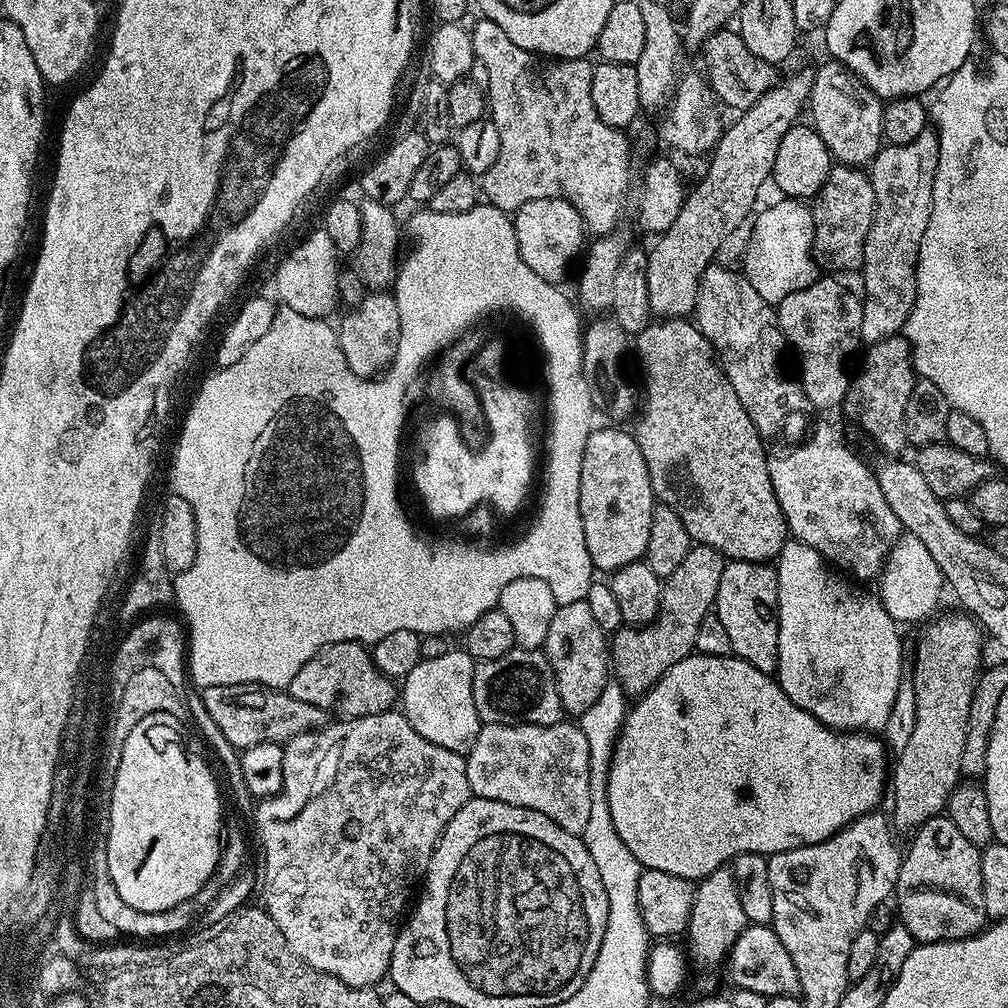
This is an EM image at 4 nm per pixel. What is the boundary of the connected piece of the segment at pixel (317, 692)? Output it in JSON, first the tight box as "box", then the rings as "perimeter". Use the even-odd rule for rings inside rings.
{"box":[287,640,398,718],"perimeter":[[[356,640],[331,644],[310,658],[310,662],[294,674],[294,682],[290,682],[287,691],[298,698],[298,702],[318,706],[329,714],[337,712],[335,715],[340,718],[390,712],[395,705],[392,703],[398,700],[398,688],[392,677],[380,673],[372,660],[371,651]]]}

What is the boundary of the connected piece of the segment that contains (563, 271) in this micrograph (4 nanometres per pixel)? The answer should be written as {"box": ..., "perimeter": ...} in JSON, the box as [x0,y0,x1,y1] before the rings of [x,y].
{"box":[514,198,582,285],"perimeter":[[[538,198],[534,202],[526,202],[526,206],[522,206],[515,212],[514,223],[516,225],[518,246],[520,247],[522,258],[526,262],[526,266],[530,266],[530,270],[534,270],[536,274],[542,278],[546,278],[554,285],[559,285],[561,282],[564,282],[560,280],[567,278],[568,267],[571,266],[572,259],[576,255],[578,255],[577,257],[581,255],[580,228],[582,232],[582,221],[580,219],[580,211],[568,200]]]}

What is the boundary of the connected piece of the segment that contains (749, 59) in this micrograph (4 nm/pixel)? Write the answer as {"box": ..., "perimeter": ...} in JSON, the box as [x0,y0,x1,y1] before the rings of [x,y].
{"box":[702,30,778,110],"perimeter":[[[721,30],[708,39],[702,49],[704,64],[708,67],[706,80],[712,89],[712,95],[721,105],[735,110],[754,106],[764,94],[778,82],[777,65],[768,64],[758,54],[750,54],[746,42],[742,42],[739,31]]]}

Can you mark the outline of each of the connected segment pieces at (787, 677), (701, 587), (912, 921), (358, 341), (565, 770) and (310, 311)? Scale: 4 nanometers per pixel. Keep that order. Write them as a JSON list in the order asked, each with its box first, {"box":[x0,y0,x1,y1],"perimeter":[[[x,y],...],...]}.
[{"box":[774,538,906,730],"perimeter":[[[795,538],[788,539],[782,546],[780,555],[776,557],[774,567],[778,578],[778,610],[780,611],[778,618],[778,666],[774,676],[775,679],[780,681],[780,688],[786,694],[786,698],[790,698],[790,702],[794,702],[794,706],[806,710],[806,714],[818,718],[818,722],[822,722],[828,728],[837,730],[883,730],[890,718],[890,710],[894,706],[896,695],[902,683],[902,668],[904,666],[905,669],[906,666],[906,660],[904,664],[903,656],[904,644],[900,641],[901,629],[896,620],[890,618],[890,614],[886,614],[879,595],[867,596],[864,592],[855,592],[847,584],[849,581],[847,579],[844,579],[845,581],[839,580],[835,576],[837,573],[829,567],[820,552],[814,550],[814,546],[806,546],[806,542]]]},{"box":[610,543,726,698],"perimeter":[[[693,543],[692,549],[682,558],[682,563],[674,574],[670,574],[662,584],[660,613],[651,624],[624,626],[610,640],[610,664],[614,676],[629,697],[639,698],[649,692],[656,683],[682,658],[696,652],[698,626],[702,618],[713,611],[718,582],[722,582],[722,570],[726,558],[718,550],[705,544]]]},{"box":[894,815,989,944],"perimeter":[[[947,815],[930,818],[915,829],[912,845],[906,848],[900,861],[900,873],[894,893],[896,908],[900,911],[899,923],[910,930],[912,937],[920,944],[933,944],[943,940],[961,940],[983,932],[989,919],[982,898],[981,849],[976,848],[958,830],[958,826]]]},{"box":[338,290,402,378],"perimeter":[[[372,290],[360,306],[344,312],[344,321],[338,324],[338,347],[354,374],[376,378],[391,364],[402,330],[401,311],[395,295],[386,290]]]},{"box":[466,722,590,836],"perimeter":[[[561,722],[550,726],[485,724],[466,753],[466,778],[473,797],[538,810],[538,814],[546,814],[546,818],[558,822],[562,830],[575,836],[580,836],[586,830],[586,822],[590,822],[590,746],[579,723]]]},{"box":[276,230,342,318],"perimeter":[[[316,230],[308,236],[280,265],[276,268],[276,292],[280,295],[279,303],[298,314],[306,314],[306,318],[331,317],[331,312],[338,307],[340,300],[338,278],[342,264],[338,261],[338,253],[334,242],[323,230]]]}]

